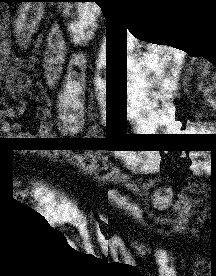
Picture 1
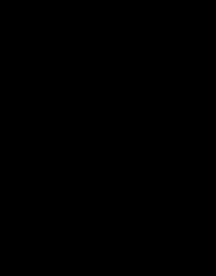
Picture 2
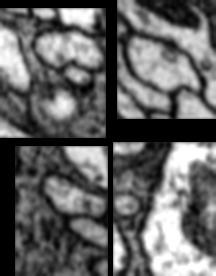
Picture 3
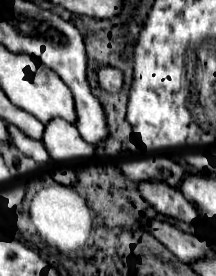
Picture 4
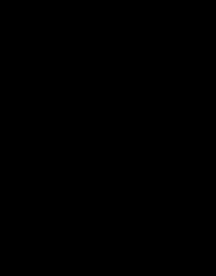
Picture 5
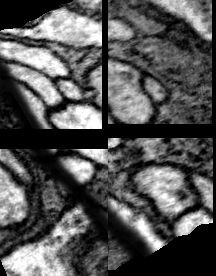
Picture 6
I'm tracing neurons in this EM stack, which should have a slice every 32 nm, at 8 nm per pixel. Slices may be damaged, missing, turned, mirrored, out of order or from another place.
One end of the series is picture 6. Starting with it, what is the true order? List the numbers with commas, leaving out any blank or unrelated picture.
6, 3, 1, 4

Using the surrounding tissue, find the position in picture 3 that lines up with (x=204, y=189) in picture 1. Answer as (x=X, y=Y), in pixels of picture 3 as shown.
(x=141, y=170)

